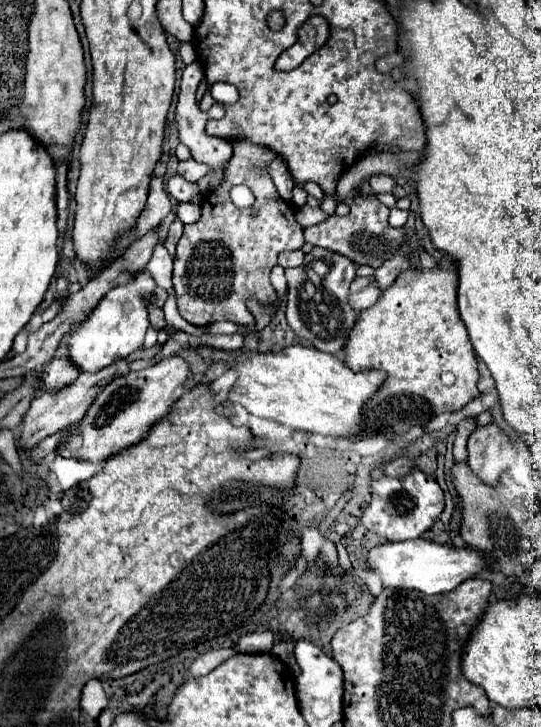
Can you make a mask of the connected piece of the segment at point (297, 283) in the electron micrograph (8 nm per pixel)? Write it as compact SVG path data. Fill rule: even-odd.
M314 247L310 253L306 253L304 263L296 269L286 269L286 279L288 279L288 303L286 303L286 319L292 331L300 337L312 343L312 347L324 351L324 353L336 353L342 351L348 335L360 315L350 301L350 283L356 277L358 265L352 263L350 259L344 259L344 255L336 255L334 251ZM314 263L322 263L326 271L318 275L312 271Z

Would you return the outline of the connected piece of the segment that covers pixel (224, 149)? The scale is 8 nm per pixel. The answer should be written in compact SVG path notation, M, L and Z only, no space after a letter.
M195 61L186 66L184 75L182 75L182 83L180 83L180 95L178 95L176 119L174 119L174 121L176 121L176 127L178 127L180 143L184 143L186 147L190 147L192 159L202 161L202 163L208 163L208 165L214 169L210 175L206 175L206 177L202 177L202 179L198 181L200 189L206 193L206 191L210 191L210 189L214 189L214 187L218 187L218 185L222 183L222 165L224 165L226 161L230 161L230 157L232 157L232 145L230 145L230 141L220 139L220 137L210 137L210 135L206 135L206 131L204 131L206 121L208 121L208 119L221 119L225 115L225 109L217 103L209 110L209 116L208 112L200 111L198 101L196 101L196 89L198 89L198 85L200 85L202 79L204 79L204 73L202 73L202 65L200 65L199 61Z

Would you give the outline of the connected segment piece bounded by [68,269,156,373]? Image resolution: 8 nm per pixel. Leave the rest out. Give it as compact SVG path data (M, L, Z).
M142 269L138 271L138 275L134 275L132 281L108 291L108 295L104 295L104 301L100 301L96 309L88 315L88 321L84 321L82 327L68 337L70 359L82 371L94 373L108 367L116 359L128 357L132 351L140 349L144 343L146 329L150 325L148 299L154 287L156 287L154 277L148 273L148 269Z

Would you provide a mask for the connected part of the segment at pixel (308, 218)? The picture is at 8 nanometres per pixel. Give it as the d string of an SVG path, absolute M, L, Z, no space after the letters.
M304 205L304 207L298 209L298 221L300 221L302 227L312 227L312 225L324 221L324 219L326 219L326 215L322 213L320 207L318 209L312 209L312 207Z

